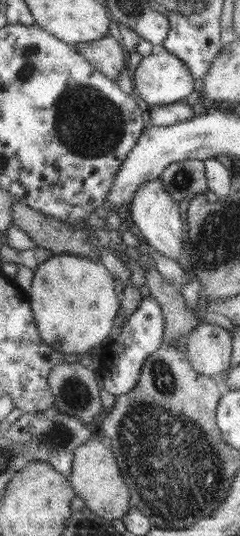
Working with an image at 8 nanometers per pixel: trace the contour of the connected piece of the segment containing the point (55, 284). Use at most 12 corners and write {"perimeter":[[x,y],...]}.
{"perimeter":[[52,254],[29,291],[40,335],[65,354],[118,320],[101,262]]}

